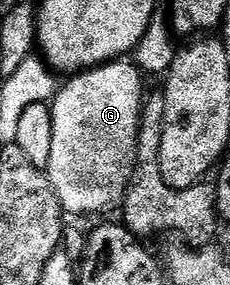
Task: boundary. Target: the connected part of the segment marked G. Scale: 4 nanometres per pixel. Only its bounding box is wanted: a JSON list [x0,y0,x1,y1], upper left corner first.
[44,58,144,216]

